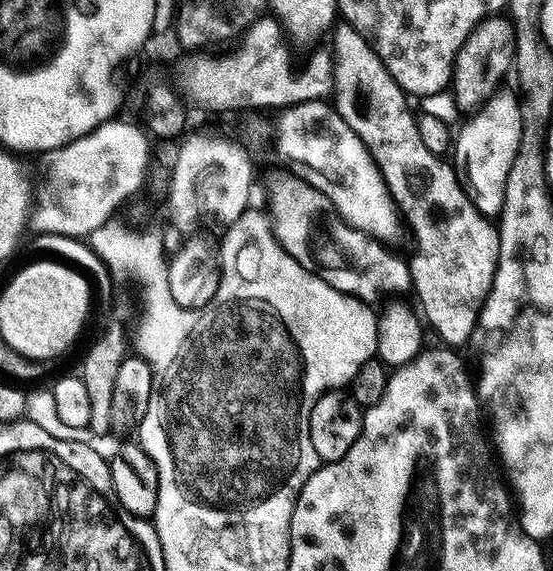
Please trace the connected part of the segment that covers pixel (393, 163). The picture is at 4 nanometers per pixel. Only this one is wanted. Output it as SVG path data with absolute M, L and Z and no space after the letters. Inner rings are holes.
M344 20L338 21L332 27L332 38L334 66L331 66L333 76L331 98L335 103L336 112L357 133L359 140L363 140L363 144L371 152L375 164L381 169L389 195L393 197L393 203L397 205L402 219L408 227L410 224L417 236L417 246L421 251L418 252L417 259L412 259L409 272L412 289L414 291L417 289L417 298L421 301L419 310L424 321L428 325L429 322L433 325L438 336L445 341L442 343L446 347L461 348L457 346L474 337L483 296L489 293L497 271L501 243L498 227L494 223L492 226L489 223L492 221L477 211L475 204L465 194L458 171L450 163L449 167L444 162L446 160L444 157L431 153L427 144L423 144L423 139L419 137L414 111L409 111L410 99L400 84L387 72L385 65L369 46L368 40L359 36L359 32L355 32L355 28L351 28L351 24Z

